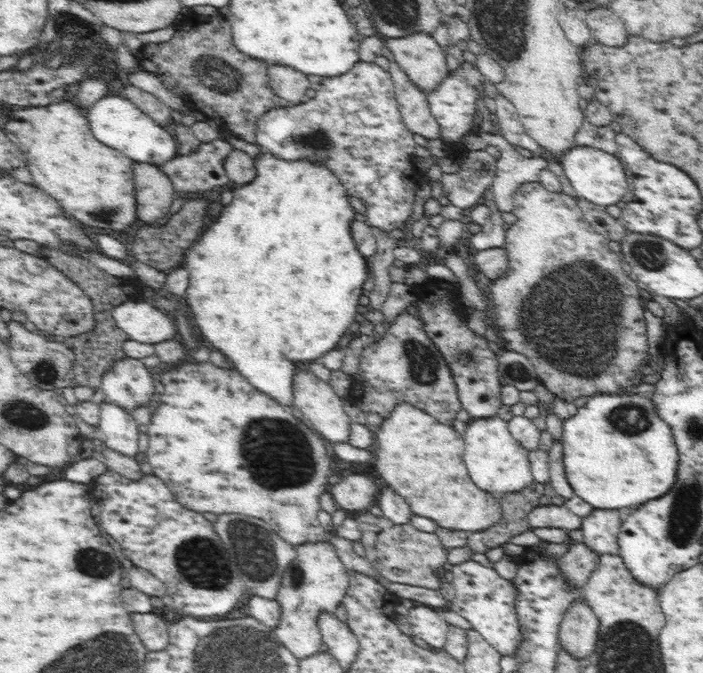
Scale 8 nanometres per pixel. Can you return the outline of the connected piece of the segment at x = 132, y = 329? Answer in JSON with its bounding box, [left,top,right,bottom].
[111,299,177,344]

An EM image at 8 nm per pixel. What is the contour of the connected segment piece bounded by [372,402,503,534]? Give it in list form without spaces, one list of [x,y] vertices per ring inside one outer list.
[[[402,402],[394,408],[381,426],[374,429],[374,435],[374,466],[386,485],[406,500],[413,514],[432,519],[436,525],[447,530],[469,534],[486,531],[502,520],[503,508],[500,500],[494,498],[492,493],[479,489],[470,478],[463,460],[465,442],[462,434],[453,426],[444,425],[412,404]]]

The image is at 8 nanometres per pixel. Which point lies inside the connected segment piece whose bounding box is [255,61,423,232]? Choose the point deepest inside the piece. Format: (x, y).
(353, 124)

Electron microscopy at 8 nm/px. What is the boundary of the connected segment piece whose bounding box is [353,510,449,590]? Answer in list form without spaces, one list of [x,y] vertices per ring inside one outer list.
[[[373,510],[365,515],[354,516],[362,532],[361,545],[365,558],[375,567],[389,586],[393,583],[428,587],[438,590],[442,583],[436,577],[436,570],[446,564],[448,549],[435,534],[428,534],[413,528],[411,523],[392,524],[386,517],[377,517]]]

